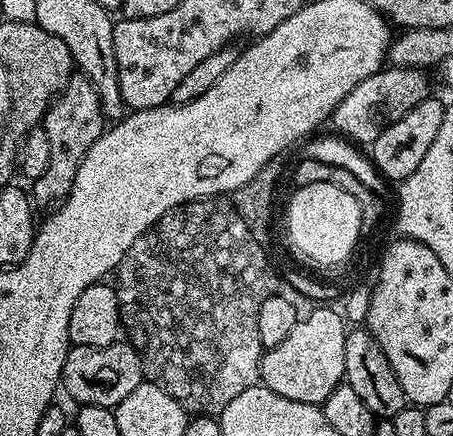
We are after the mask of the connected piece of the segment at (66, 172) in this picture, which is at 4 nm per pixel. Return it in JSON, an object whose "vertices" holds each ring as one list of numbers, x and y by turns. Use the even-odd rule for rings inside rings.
{"vertices":[[72,76,48,106,41,128,49,139,49,161,45,171,41,171,41,175,30,182,29,196,36,206,55,207,73,187,73,179,77,179,77,167,81,159,85,159,89,147,97,143,105,128,101,99,86,77]]}

